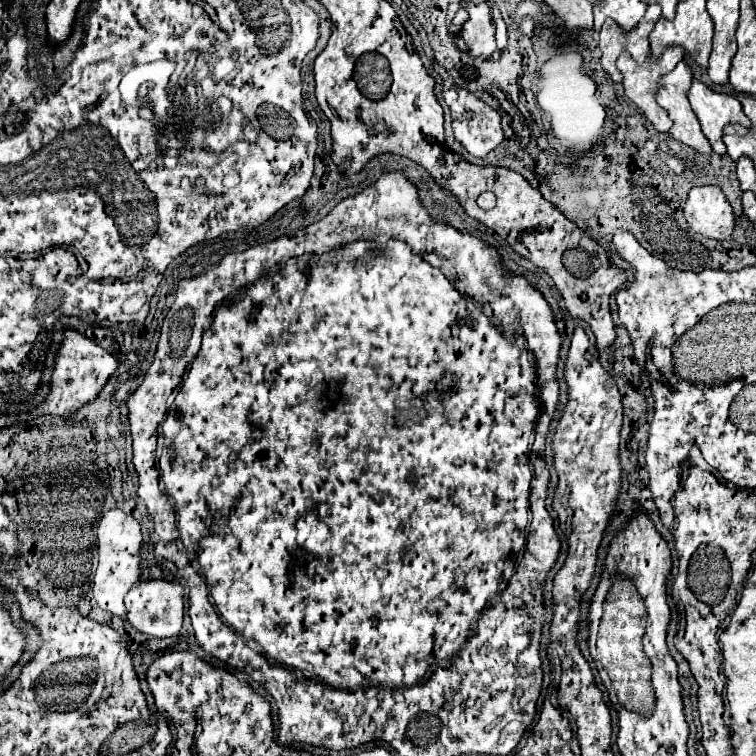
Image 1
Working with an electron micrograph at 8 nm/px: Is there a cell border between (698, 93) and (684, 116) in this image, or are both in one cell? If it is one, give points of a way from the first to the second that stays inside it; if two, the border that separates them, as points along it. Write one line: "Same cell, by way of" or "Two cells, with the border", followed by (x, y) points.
Two cells, with the border (693, 78), (686, 95), (701, 125), (702, 133), (710, 142), (713, 150)

